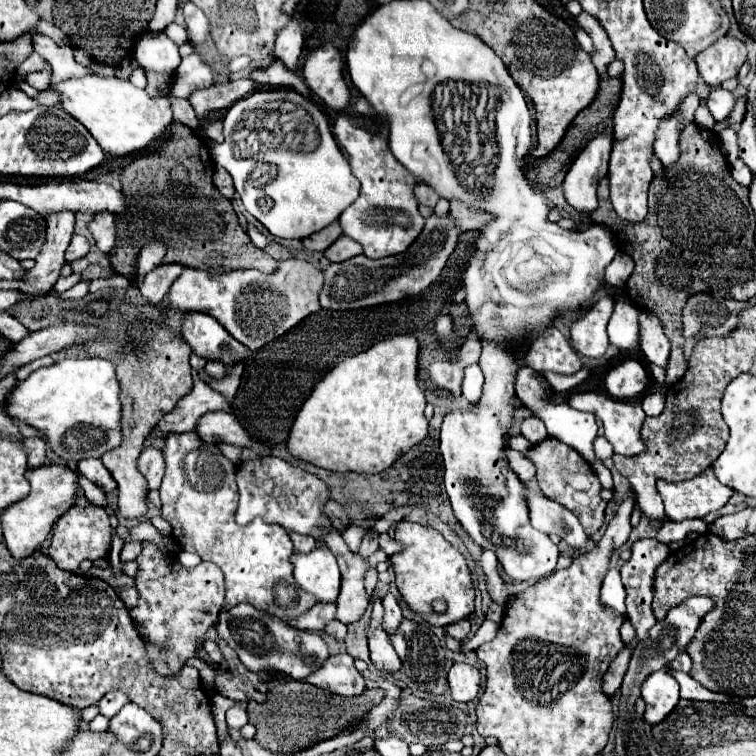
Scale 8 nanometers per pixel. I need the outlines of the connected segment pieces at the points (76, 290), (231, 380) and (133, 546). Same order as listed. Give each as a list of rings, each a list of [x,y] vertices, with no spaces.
[[[83,280],[63,293],[58,293],[55,292],[54,289],[51,289],[45,295],[53,294],[54,296],[59,296],[62,299],[77,299],[77,298],[83,298],[89,292],[88,288],[89,288],[89,281]]]
[[[237,364],[237,366],[233,366],[231,374],[227,374],[223,380],[211,380],[211,378],[207,378],[203,372],[201,372],[199,376],[201,376],[201,380],[209,382],[209,386],[213,386],[213,388],[221,390],[221,394],[225,394],[227,398],[233,398],[233,396],[235,396],[235,392],[237,392],[239,380],[241,380],[241,372],[243,372],[243,366],[241,366],[241,364]]]
[[[129,542],[129,544],[123,544],[123,550],[121,550],[121,562],[131,562],[135,560],[139,554],[141,554],[143,546],[139,542]]]

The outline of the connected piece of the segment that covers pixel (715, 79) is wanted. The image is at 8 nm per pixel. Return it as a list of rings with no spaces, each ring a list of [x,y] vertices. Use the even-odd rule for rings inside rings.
[[[723,36],[713,46],[697,54],[695,64],[701,78],[711,86],[719,86],[723,80],[735,78],[739,68],[745,64],[748,51],[745,44],[737,38]]]

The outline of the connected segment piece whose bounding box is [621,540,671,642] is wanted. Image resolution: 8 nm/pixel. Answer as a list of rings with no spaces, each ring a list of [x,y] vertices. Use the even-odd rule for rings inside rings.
[[[637,540],[631,548],[631,558],[621,566],[621,578],[627,590],[627,618],[637,630],[637,642],[643,642],[649,638],[649,628],[657,622],[651,612],[651,600],[653,600],[653,574],[655,568],[671,554],[671,548],[657,542],[657,540]]]

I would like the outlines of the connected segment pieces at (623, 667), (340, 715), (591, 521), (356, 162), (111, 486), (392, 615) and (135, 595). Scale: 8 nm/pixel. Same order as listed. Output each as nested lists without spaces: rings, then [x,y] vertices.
[[[623,650],[615,656],[615,660],[611,662],[609,670],[605,672],[603,676],[603,694],[607,698],[613,698],[613,694],[621,688],[621,682],[623,682],[623,676],[627,672],[627,666],[629,666],[629,658],[631,658],[631,652],[629,650]]]
[[[281,678],[281,682],[279,680],[269,682],[267,700],[263,704],[251,700],[247,712],[249,712],[249,722],[257,728],[255,740],[271,752],[289,754],[289,752],[311,748],[327,738],[337,736],[349,726],[349,722],[359,722],[363,714],[369,712],[375,704],[379,704],[383,698],[385,698],[385,690],[381,688],[371,688],[365,690],[361,696],[347,698],[347,696],[329,694],[307,682]]]
[[[547,438],[547,440],[539,442],[537,446],[531,446],[525,456],[537,466],[537,482],[539,482],[541,492],[547,498],[565,506],[567,510],[571,510],[579,518],[581,526],[585,528],[585,532],[589,536],[595,534],[603,524],[607,502],[601,498],[603,486],[601,486],[599,478],[595,476],[593,468],[571,446],[557,442],[555,438]]]
[[[375,114],[337,116],[333,124],[333,134],[347,152],[351,170],[361,182],[359,198],[339,216],[339,224],[343,228],[343,234],[363,246],[363,254],[367,258],[395,256],[407,250],[407,246],[419,236],[425,224],[425,218],[419,214],[417,200],[413,196],[413,184],[419,180],[411,178],[411,174],[393,158],[387,146],[389,127],[371,132],[369,128],[355,124],[357,116],[373,118]]]
[[[85,460],[77,464],[77,470],[87,476],[93,484],[97,484],[103,492],[111,492],[117,488],[117,482],[113,482],[113,476],[109,474],[109,470],[103,466],[101,460]]]
[[[387,592],[383,596],[383,608],[385,608],[386,624],[391,625],[391,627],[386,627],[385,631],[388,634],[393,634],[397,628],[397,622],[401,622],[403,616],[401,616],[401,608],[391,592]]]
[[[119,588],[119,594],[129,608],[135,608],[139,604],[139,592],[135,588]]]

